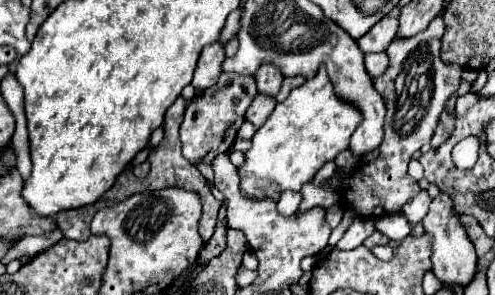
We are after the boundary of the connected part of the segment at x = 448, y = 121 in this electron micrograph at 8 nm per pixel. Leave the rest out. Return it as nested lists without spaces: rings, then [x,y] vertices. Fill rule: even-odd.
[[[452,94],[452,98],[448,100],[448,108],[444,108],[444,114],[440,114],[440,122],[436,126],[436,134],[432,138],[432,146],[440,146],[454,130],[454,104],[456,104],[458,94]]]

